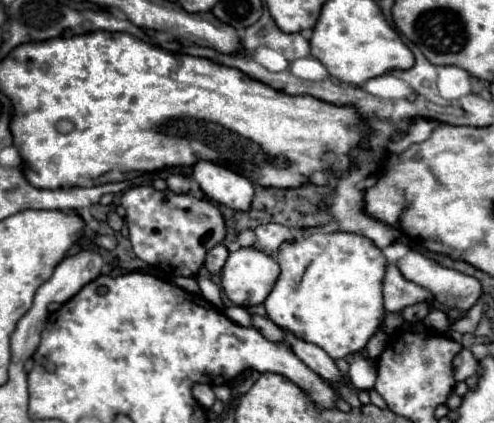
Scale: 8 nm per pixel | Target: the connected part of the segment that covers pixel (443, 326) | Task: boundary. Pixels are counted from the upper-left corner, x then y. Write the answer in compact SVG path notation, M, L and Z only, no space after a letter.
M431 310L425 318L425 324L427 324L427 328L433 328L437 332L447 332L449 330L449 318L441 310Z

